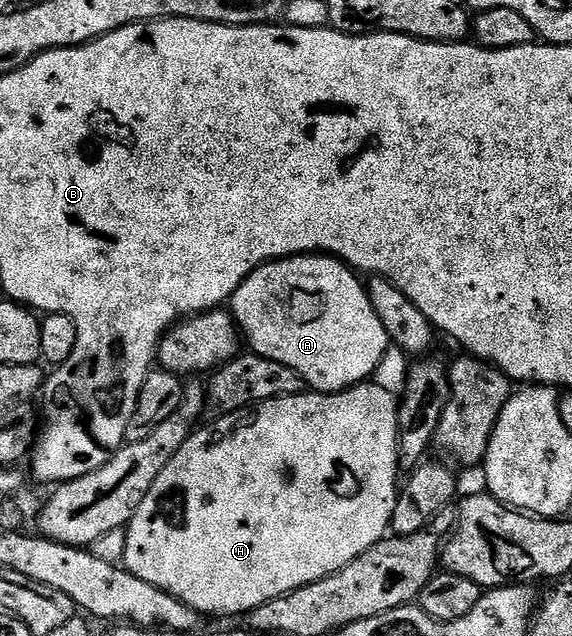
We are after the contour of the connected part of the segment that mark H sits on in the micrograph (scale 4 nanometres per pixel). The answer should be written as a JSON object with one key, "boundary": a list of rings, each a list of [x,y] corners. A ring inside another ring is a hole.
{"boundary":[[[368,380],[336,394],[304,392],[293,396],[285,396],[284,398],[265,400],[256,404],[256,406],[246,406],[232,414],[219,414],[216,417],[216,422],[211,422],[208,426],[206,424],[200,425],[195,433],[189,436],[189,440],[185,440],[185,444],[181,444],[181,448],[173,456],[173,460],[169,460],[169,464],[165,464],[165,468],[161,468],[161,476],[157,476],[157,480],[153,480],[153,488],[149,488],[149,496],[145,496],[145,500],[141,500],[137,512],[131,517],[130,523],[126,527],[127,543],[125,544],[125,552],[121,561],[122,565],[133,576],[137,576],[141,580],[145,580],[149,584],[169,592],[175,598],[180,598],[182,602],[189,604],[203,616],[207,616],[207,614],[240,614],[240,616],[246,616],[250,614],[253,608],[257,608],[269,600],[279,598],[282,594],[293,592],[305,584],[316,582],[341,568],[345,568],[345,564],[357,560],[357,556],[361,556],[369,548],[373,548],[373,544],[377,544],[383,538],[388,537],[391,530],[393,508],[399,503],[399,495],[401,493],[401,478],[399,482],[399,474],[401,475],[401,467],[399,465],[399,403],[400,399],[396,395],[385,392],[385,388],[381,388],[375,385],[374,381]]]}

